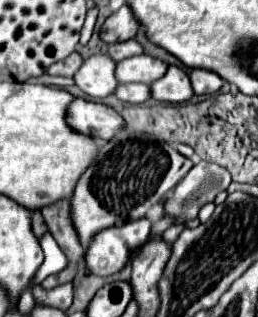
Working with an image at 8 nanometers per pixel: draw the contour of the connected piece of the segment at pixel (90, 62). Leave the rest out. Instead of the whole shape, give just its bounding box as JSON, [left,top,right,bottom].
[73,54,117,98]

